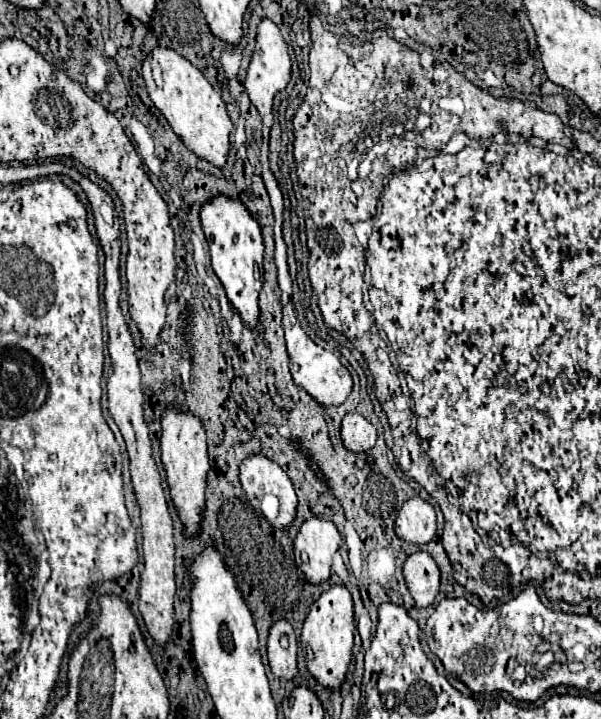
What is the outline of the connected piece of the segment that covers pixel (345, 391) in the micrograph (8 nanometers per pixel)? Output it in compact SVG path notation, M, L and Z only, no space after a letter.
M263 135L263 145L261 145L261 167L263 167L263 183L267 187L267 193L271 197L271 207L273 207L273 215L275 215L275 265L279 271L279 287L281 287L281 307L283 307L283 331L285 331L285 341L287 341L287 353L289 353L289 361L291 361L291 375L293 381L303 387L317 403L321 405L341 405L353 387L351 375L349 371L341 365L341 361L331 353L325 351L323 347L315 345L309 335L301 329L301 323L297 321L295 309L293 309L293 301L291 301L291 277L287 271L287 251L285 251L285 241L281 235L281 225L283 225L283 195L281 189L269 169L269 135Z

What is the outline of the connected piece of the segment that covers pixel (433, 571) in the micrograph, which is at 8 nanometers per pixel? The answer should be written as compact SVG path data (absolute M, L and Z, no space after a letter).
M427 551L409 555L403 563L403 575L417 607L429 607L439 593L439 569Z

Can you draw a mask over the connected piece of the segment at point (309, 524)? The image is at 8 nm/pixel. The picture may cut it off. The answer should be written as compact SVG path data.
M319 517L305 519L295 537L295 563L309 583L323 583L331 575L331 561L341 545L341 535L333 521Z

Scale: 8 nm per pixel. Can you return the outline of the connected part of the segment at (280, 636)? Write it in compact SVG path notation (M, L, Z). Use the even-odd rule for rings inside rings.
M275 621L271 625L267 651L273 675L293 679L297 673L297 637L289 621Z

